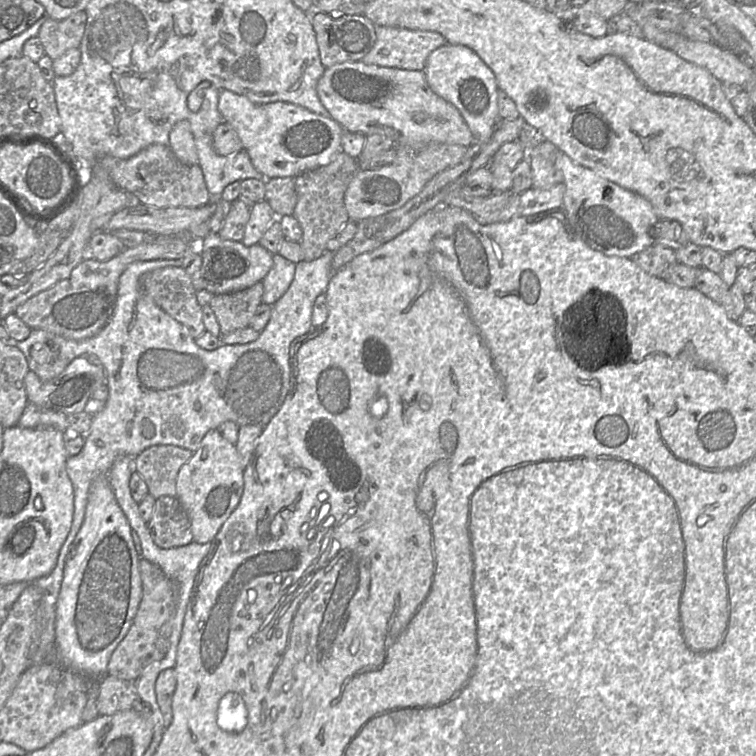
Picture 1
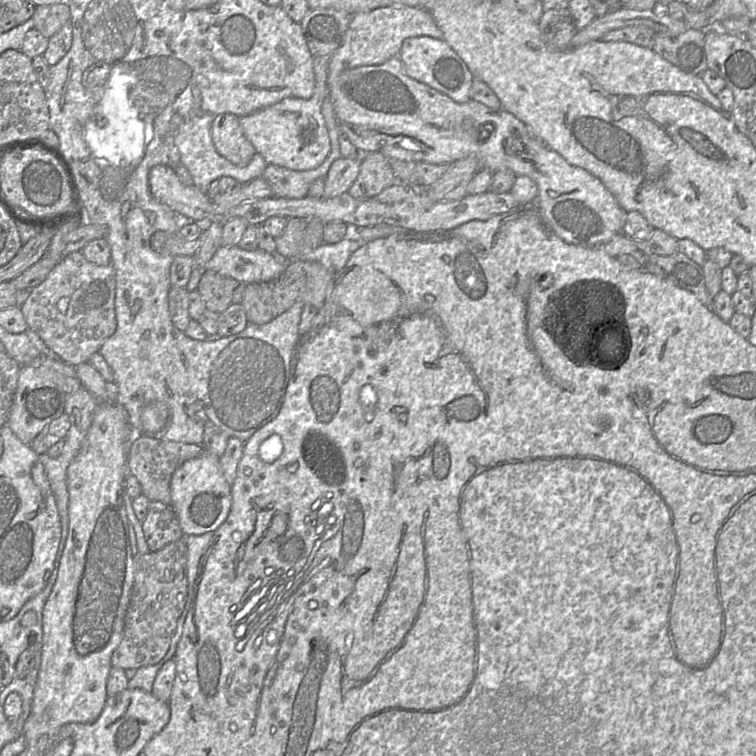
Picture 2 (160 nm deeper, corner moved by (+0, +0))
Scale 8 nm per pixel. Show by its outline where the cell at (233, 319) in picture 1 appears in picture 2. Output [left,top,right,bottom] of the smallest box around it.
[197,270,241,314]

